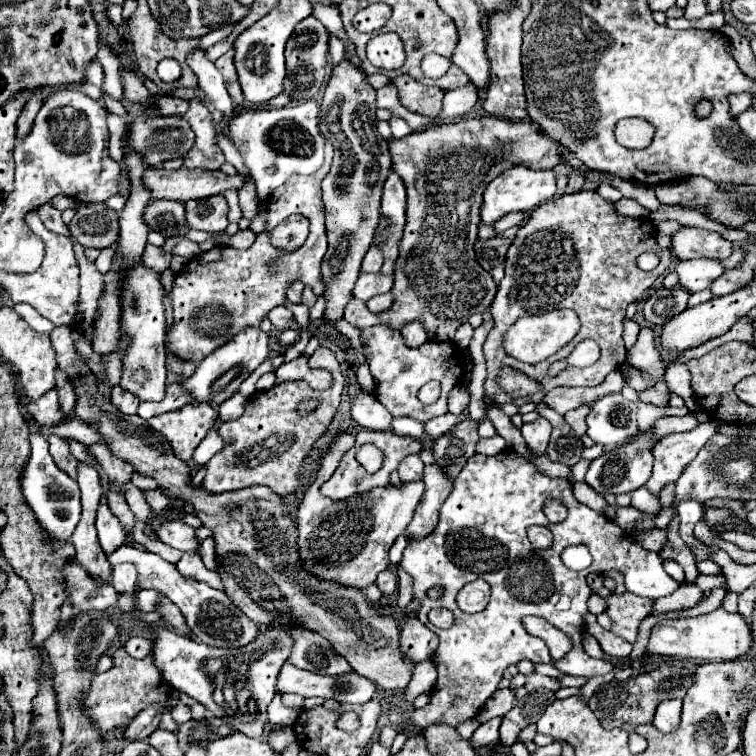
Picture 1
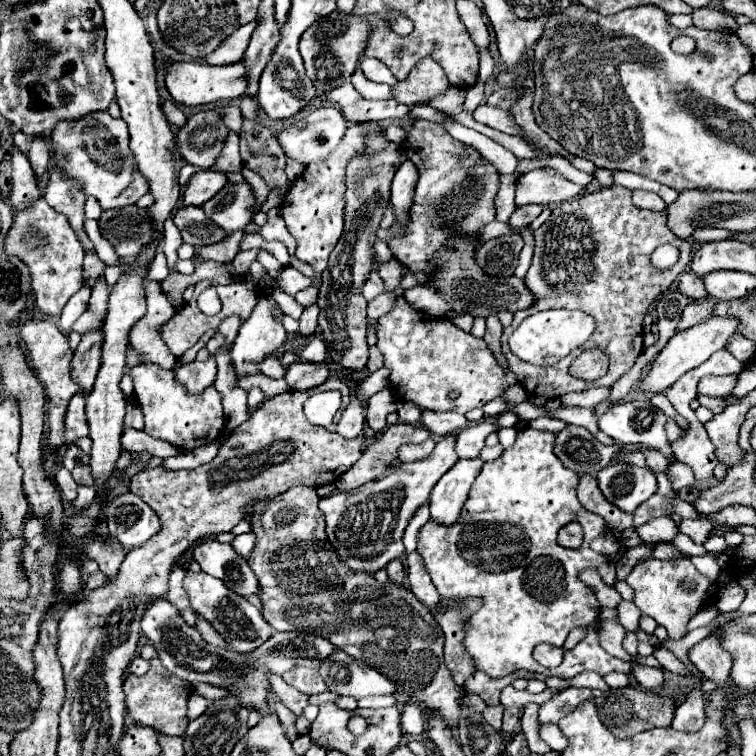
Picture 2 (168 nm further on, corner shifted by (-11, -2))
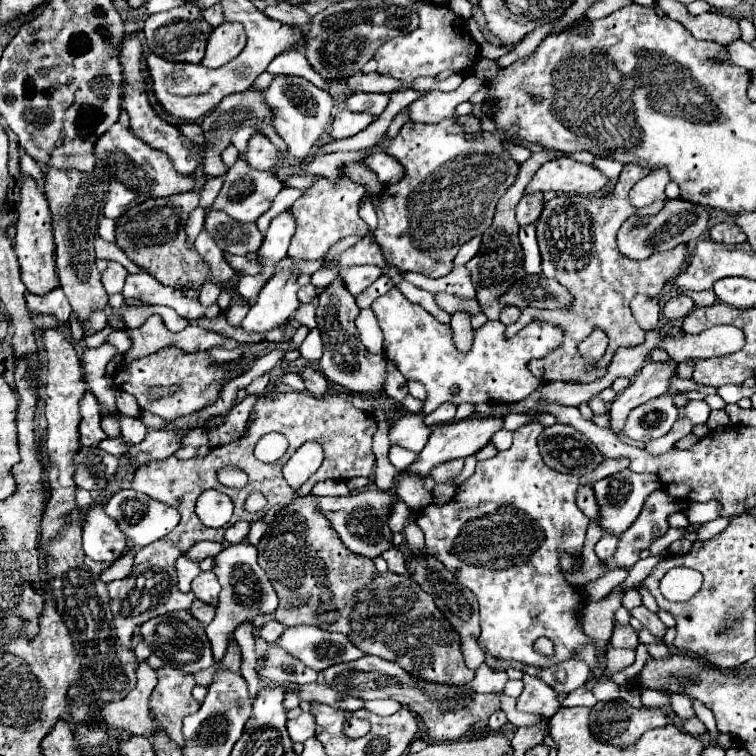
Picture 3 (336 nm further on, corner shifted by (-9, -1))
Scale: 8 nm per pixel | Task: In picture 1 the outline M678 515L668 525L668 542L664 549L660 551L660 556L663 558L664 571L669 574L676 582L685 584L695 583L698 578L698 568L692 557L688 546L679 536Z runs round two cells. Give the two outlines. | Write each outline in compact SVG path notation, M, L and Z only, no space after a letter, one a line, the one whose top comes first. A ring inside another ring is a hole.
M675 514L668 525L668 542L666 546L664 546L664 549L660 551L660 556L663 559L671 559L678 562L685 573L685 579L682 582L691 584L696 582L700 572L698 572L698 568L696 568L696 562L688 546L686 546L679 536L679 522L680 519L678 515Z
M663 559L663 567L664 571L667 572L672 579L676 580L676 582L682 582L685 579L684 569L678 562L675 562L675 560Z

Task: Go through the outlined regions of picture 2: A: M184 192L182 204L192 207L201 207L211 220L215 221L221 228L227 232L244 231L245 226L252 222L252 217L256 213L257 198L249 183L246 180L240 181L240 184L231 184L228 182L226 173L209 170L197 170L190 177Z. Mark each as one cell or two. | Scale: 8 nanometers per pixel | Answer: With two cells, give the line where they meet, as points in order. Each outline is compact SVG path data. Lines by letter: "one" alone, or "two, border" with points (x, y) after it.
A: two, border (227, 181), (219, 191), (200, 206)

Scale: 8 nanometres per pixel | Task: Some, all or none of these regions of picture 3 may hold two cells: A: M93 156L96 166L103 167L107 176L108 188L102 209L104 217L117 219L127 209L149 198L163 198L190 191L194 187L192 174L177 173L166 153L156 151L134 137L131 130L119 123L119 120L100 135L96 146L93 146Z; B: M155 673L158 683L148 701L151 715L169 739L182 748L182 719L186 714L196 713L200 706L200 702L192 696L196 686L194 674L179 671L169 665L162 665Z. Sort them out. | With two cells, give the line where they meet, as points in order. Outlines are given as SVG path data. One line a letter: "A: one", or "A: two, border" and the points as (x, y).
A: one
B: one

